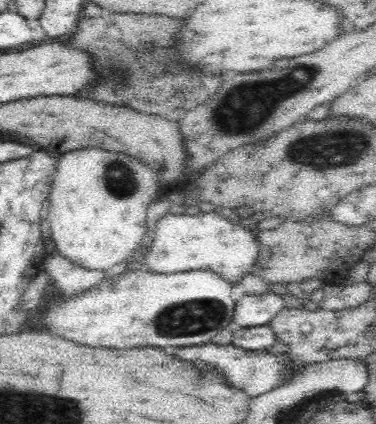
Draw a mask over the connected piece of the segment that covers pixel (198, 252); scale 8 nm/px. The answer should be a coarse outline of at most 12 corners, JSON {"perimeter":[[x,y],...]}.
{"perimeter":[[214,210],[167,213],[145,269],[203,269],[236,284],[259,254],[253,231]]}

